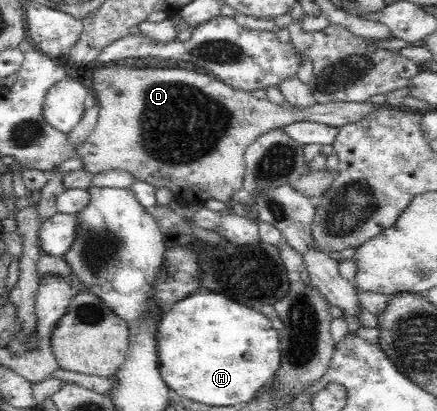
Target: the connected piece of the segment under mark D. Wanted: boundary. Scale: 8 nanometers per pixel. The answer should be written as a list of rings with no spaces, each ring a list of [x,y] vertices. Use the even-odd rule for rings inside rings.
[[[125,66],[107,67],[107,69],[97,69],[95,75],[93,75],[93,89],[97,93],[97,104],[99,104],[99,119],[97,119],[97,125],[95,130],[78,146],[76,149],[76,155],[82,161],[82,168],[92,175],[97,175],[101,171],[109,171],[110,169],[117,169],[120,171],[128,171],[133,175],[136,181],[144,181],[151,184],[156,189],[168,189],[173,196],[173,201],[187,205],[205,205],[206,201],[223,201],[223,203],[229,203],[229,199],[232,199],[241,189],[244,180],[244,173],[246,170],[246,161],[244,158],[245,152],[249,145],[252,145],[261,135],[268,133],[272,130],[279,130],[280,127],[286,125],[310,121],[317,124],[331,125],[337,127],[347,125],[349,122],[356,122],[357,120],[365,117],[369,112],[377,110],[379,108],[389,107],[388,104],[375,104],[370,100],[363,103],[355,102],[331,102],[331,103],[317,103],[315,102],[310,106],[292,106],[289,102],[285,101],[281,104],[272,103],[270,100],[259,99],[251,96],[249,92],[235,89],[233,86],[222,83],[219,79],[216,79],[209,74],[203,75],[203,73],[196,73],[195,71],[189,71],[189,69],[138,69]]]

